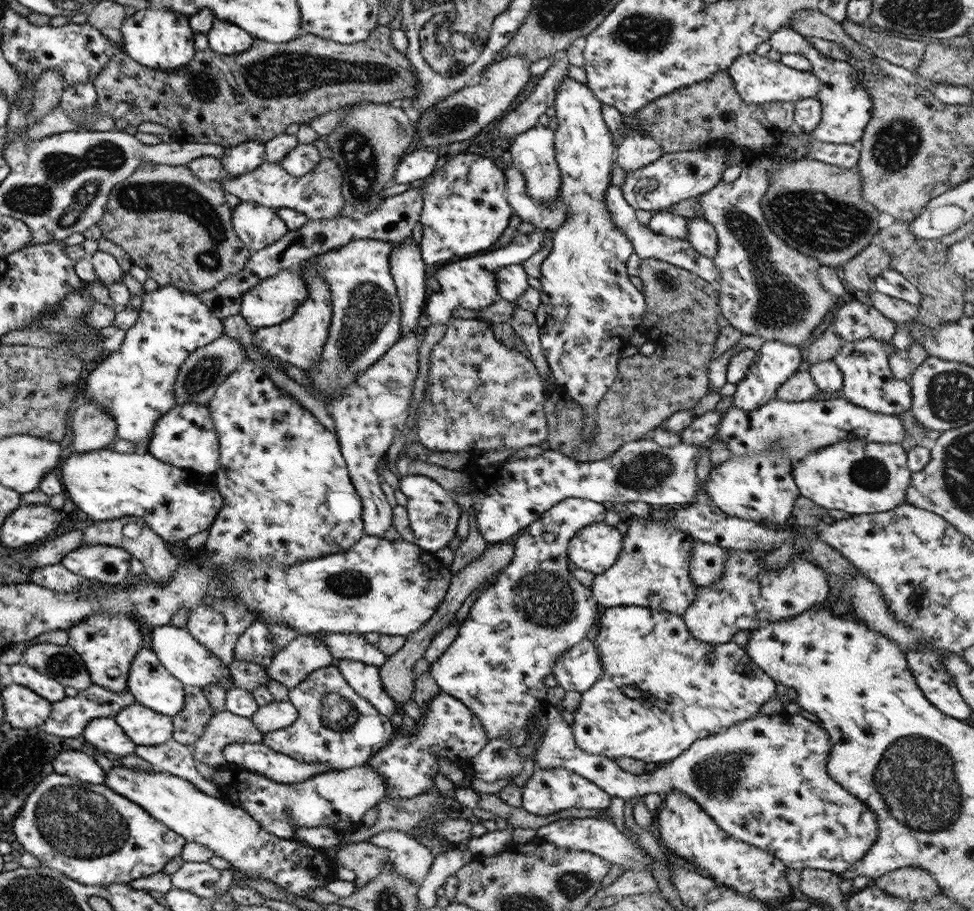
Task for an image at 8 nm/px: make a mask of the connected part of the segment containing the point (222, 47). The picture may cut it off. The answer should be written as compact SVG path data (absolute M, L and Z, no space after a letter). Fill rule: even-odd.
M215 19L206 31L208 48L219 54L235 54L247 50L254 38L238 26Z

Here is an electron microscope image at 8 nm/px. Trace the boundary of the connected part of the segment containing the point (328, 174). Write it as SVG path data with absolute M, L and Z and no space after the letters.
M321 159L315 170L309 170L305 176L295 178L287 174L275 162L263 162L255 170L247 174L239 174L235 178L227 178L221 173L219 187L227 194L233 194L240 201L255 203L270 209L288 208L306 215L306 220L327 220L341 212L343 197L341 196L340 172L332 159Z

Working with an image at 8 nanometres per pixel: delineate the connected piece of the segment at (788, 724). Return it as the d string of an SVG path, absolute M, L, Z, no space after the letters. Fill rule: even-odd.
M550 704L545 712L545 724L547 726L540 745L532 754L535 768L570 770L595 783L603 792L624 800L642 798L646 794L664 796L672 790L678 790L696 802L731 838L767 851L778 858L786 869L801 871L803 868L813 868L843 874L863 858L876 841L878 828L875 814L827 774L826 764L833 745L828 734L823 732L821 726L799 714L780 712L765 716L756 713L744 722L737 722L717 734L693 741L678 757L653 771L638 775L621 770L610 758L587 754L579 749L574 743L570 726Z

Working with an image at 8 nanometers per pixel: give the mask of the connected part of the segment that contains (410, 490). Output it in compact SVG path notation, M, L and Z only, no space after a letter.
M410 473L398 479L398 488L406 498L404 507L413 533L413 543L432 555L439 548L447 547L449 540L457 535L456 526L460 515L460 506L452 498L451 492L429 477Z

